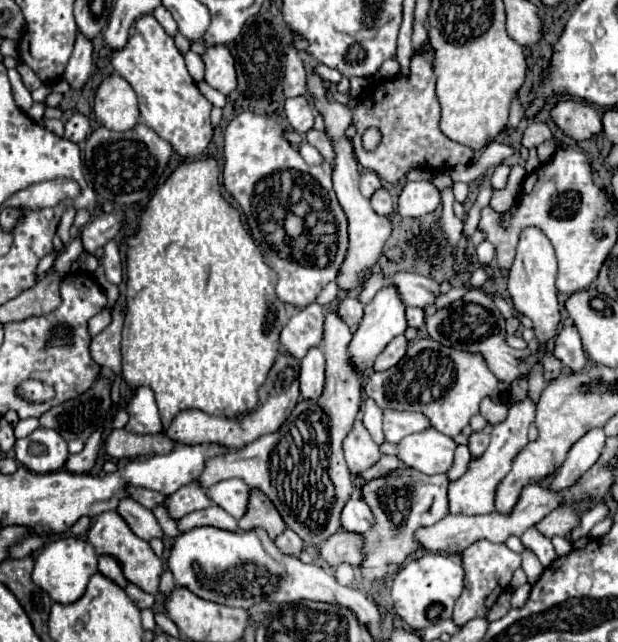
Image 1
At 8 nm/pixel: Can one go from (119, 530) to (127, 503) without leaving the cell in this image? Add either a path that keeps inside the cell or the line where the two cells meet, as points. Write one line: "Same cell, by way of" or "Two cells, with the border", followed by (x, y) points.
Two cells, with the border (117, 510), (118, 514), (125, 518), (134, 534), (138, 538), (142, 538), (142, 540), (150, 543)

